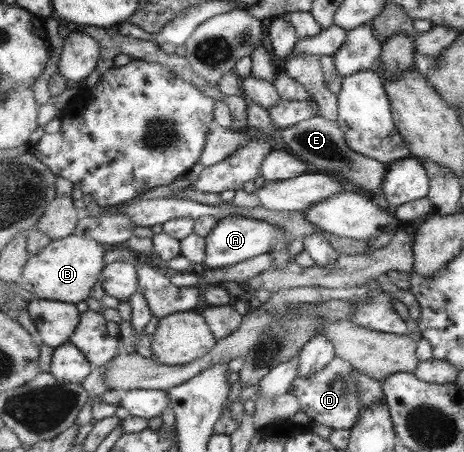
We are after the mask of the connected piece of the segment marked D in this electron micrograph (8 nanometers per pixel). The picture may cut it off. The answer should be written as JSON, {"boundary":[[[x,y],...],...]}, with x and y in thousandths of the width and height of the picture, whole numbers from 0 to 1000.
{"boundary":[[[724,790],[700,816],[666,836],[640,836],[627,854],[627,872],[636,874],[649,903],[670,936],[688,936],[718,951],[759,951],[767,925],[778,923],[780,887],[774,850],[761,832],[761,805],[739,792]]]}

